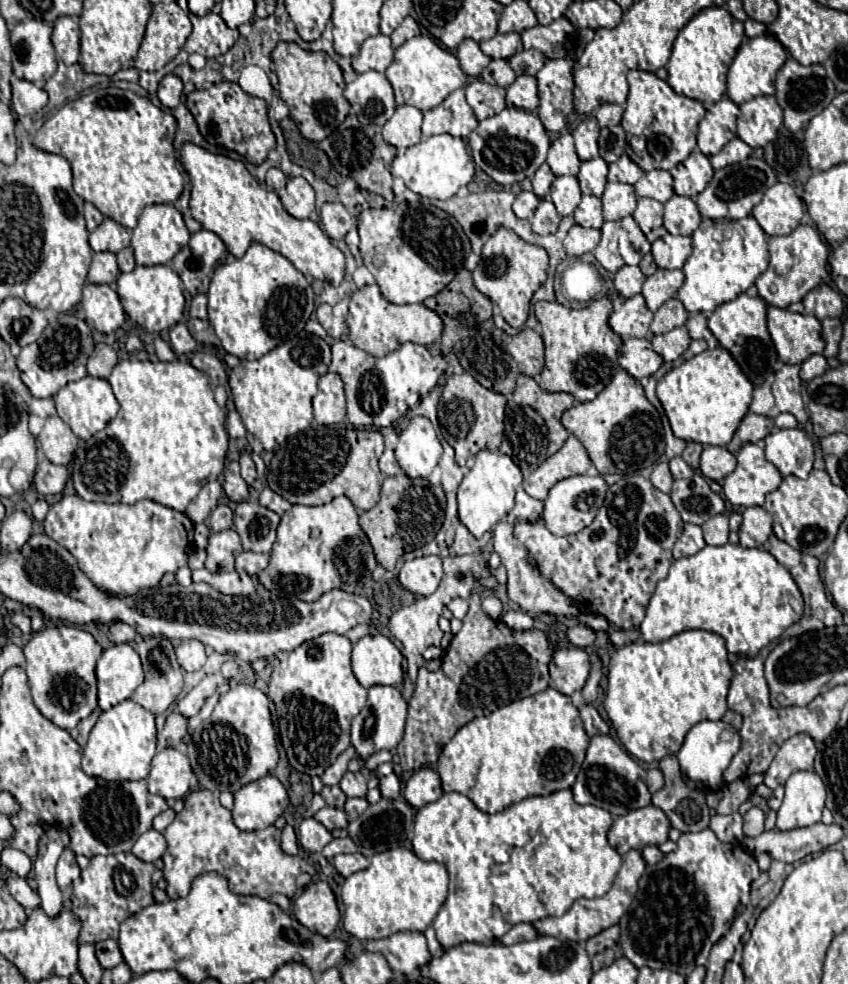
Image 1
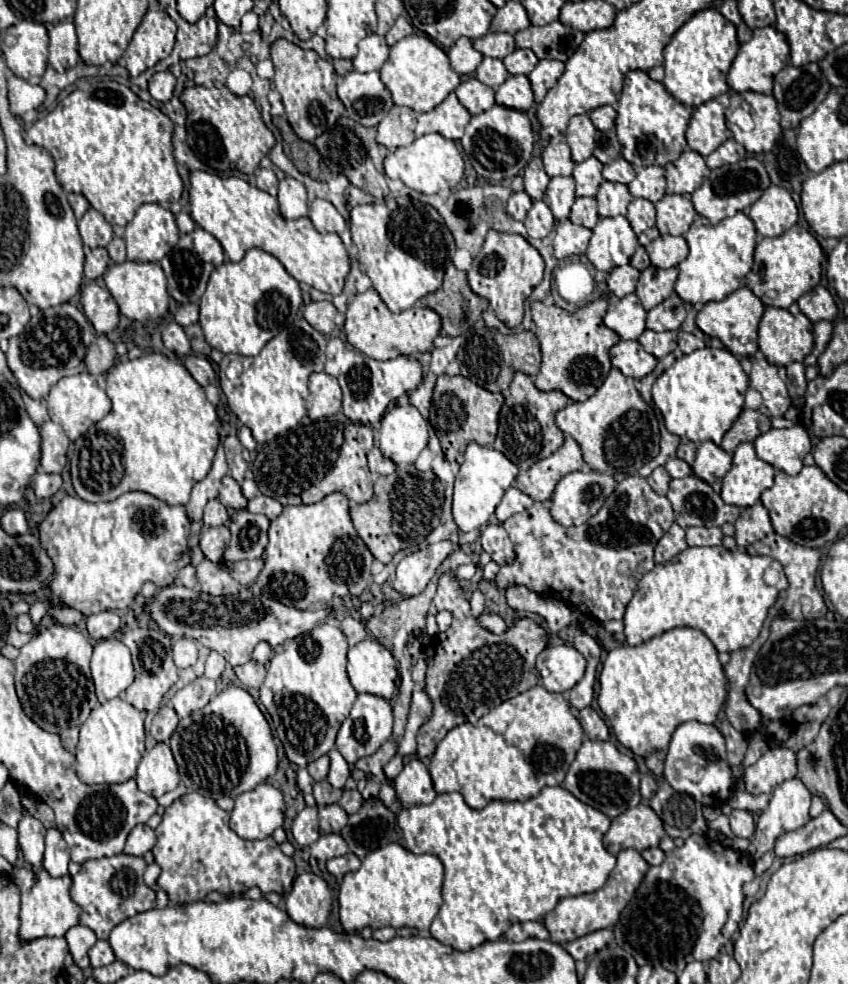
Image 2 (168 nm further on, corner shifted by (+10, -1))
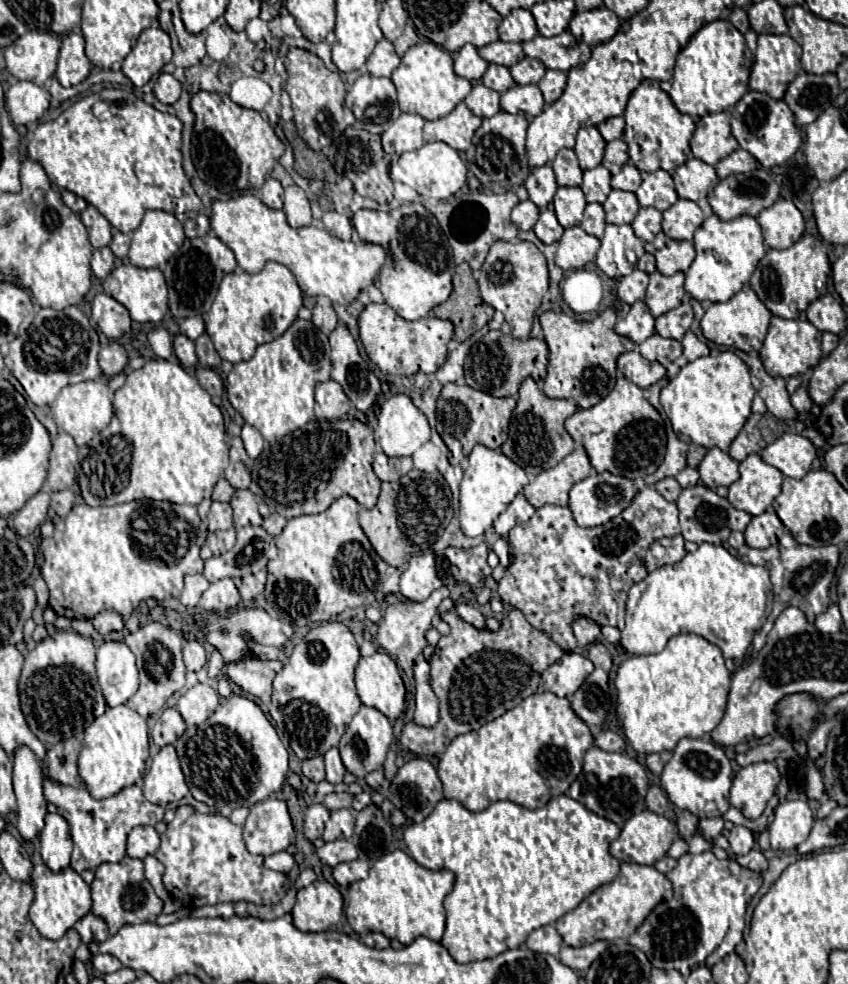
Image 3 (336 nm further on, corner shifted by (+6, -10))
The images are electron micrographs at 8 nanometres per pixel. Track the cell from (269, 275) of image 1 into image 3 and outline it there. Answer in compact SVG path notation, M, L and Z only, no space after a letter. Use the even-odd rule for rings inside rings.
M268 261L264 265L264 269L260 273L246 273L242 269L224 275L218 295L210 307L210 311L206 313L206 333L210 335L218 355L230 363L240 363L240 361L248 361L252 359L252 355L256 353L256 347L270 343L274 339L278 339L298 317L298 309L302 307L302 291L294 279L294 275L290 273L288 267L276 263L276 261Z

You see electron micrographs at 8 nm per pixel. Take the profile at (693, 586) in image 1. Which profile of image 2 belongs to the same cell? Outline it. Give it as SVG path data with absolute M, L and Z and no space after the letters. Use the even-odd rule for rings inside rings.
M690 546L676 558L656 564L638 580L624 612L624 636L630 646L638 646L666 630L690 626L702 630L718 652L734 652L758 638L768 608L784 588L788 582L774 558L750 556L740 548Z

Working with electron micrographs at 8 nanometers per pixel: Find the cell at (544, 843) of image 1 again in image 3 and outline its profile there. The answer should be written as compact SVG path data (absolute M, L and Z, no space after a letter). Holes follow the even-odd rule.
M558 795L558 797L552 797L544 807L540 809L526 809L526 807L520 807L512 801L496 801L492 803L488 809L480 811L480 813L472 813L468 811L464 805L460 805L458 801L454 799L442 799L434 811L422 821L422 823L412 823L404 829L404 841L408 845L408 851L410 855L416 859L418 865L426 867L426 869L450 869L454 875L456 875L456 883L454 883L454 889L450 891L450 895L444 899L444 909L446 909L446 931L442 935L442 945L448 949L448 953L454 957L454 961L458 963L472 963L476 959L492 959L508 949L516 949L520 947L528 933L538 929L538 927L544 927L544 925L554 925L556 919L560 919L564 913L576 909L592 891L596 891L596 887L602 887L602 885L608 885L612 883L612 879L618 875L620 871L620 863L610 855L608 851L608 845L620 835L620 829L604 819L604 817L598 817L596 813L588 811L582 803L574 801L572 797L568 795Z

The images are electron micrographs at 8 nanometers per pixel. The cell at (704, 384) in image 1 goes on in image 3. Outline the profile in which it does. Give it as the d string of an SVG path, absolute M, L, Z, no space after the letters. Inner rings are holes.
M713 349L709 355L698 357L680 369L680 373L662 389L660 403L680 441L728 451L730 443L750 417L754 393L756 389L752 387L746 363L731 350Z

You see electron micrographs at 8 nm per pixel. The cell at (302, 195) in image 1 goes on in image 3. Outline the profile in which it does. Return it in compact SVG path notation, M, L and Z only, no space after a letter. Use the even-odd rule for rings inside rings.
M290 185L284 191L284 213L292 227L306 227L312 221L310 201L298 185Z

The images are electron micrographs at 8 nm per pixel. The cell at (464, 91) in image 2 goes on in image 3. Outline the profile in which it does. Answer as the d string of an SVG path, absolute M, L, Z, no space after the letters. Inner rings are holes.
M480 81L472 87L472 91L468 93L468 97L464 99L464 103L468 105L468 109L476 115L476 117L492 117L500 111L500 95L488 87L484 87Z

